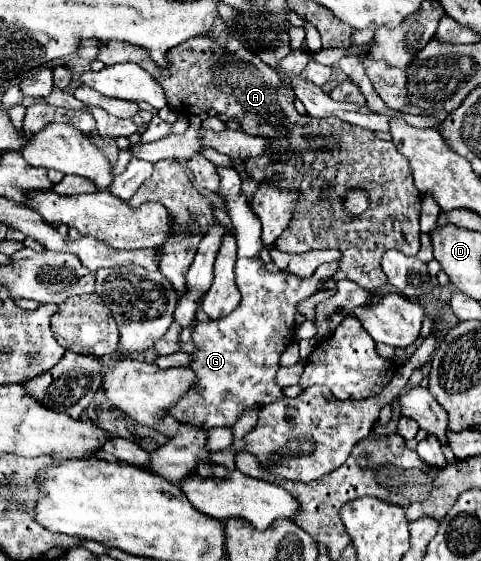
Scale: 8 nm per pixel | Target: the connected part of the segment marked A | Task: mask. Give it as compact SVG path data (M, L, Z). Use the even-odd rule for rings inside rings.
M191 38L179 44L169 52L171 60L171 70L165 72L157 67L147 56L147 53L138 46L133 46L128 42L110 41L103 44L98 51L98 60L106 66L116 63L135 63L155 76L155 80L165 88L167 104L177 112L177 114L203 114L203 112L217 112L227 116L227 120L237 120L239 130L255 136L271 136L271 152L265 152L263 156L243 160L243 172L255 180L255 182L275 182L275 186L293 186L299 192L297 208L291 216L291 222L287 230L275 240L275 248L281 252L309 252L309 250L329 250L335 248L343 256L339 260L339 268L333 274L333 280L351 280L357 282L361 288L373 292L375 288L381 288L387 284L387 276L381 270L381 258L387 250L399 250L407 256L415 256L421 248L419 236L419 216L421 216L421 194L413 184L411 178L411 168L405 156L397 152L393 142L379 140L371 130L355 128L339 118L309 118L301 116L293 102L295 94L291 92L291 86L283 84L279 80L275 70L269 70L251 50L247 50L239 40L231 38L227 40L225 46L221 46L217 40L207 38ZM307 136L327 136L327 140L337 140L335 148L331 152L311 152L307 148ZM351 188L361 188L369 196L369 206L363 214L359 216L349 216L345 214L345 194Z

